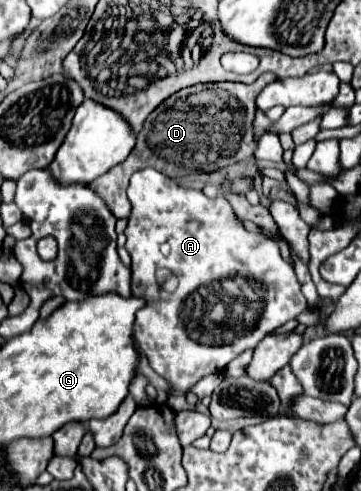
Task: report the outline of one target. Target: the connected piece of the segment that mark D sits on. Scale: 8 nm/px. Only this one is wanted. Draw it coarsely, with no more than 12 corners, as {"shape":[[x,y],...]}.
{"shape":[[206,83],[148,115],[130,159],[92,185],[128,217],[130,175],[174,179],[250,159],[258,93]]}

